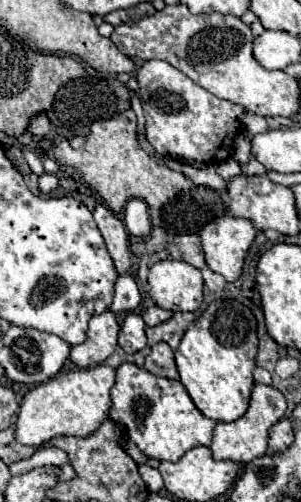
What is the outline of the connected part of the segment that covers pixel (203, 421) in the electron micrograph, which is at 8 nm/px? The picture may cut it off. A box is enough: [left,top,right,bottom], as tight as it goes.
[109,362,215,462]

